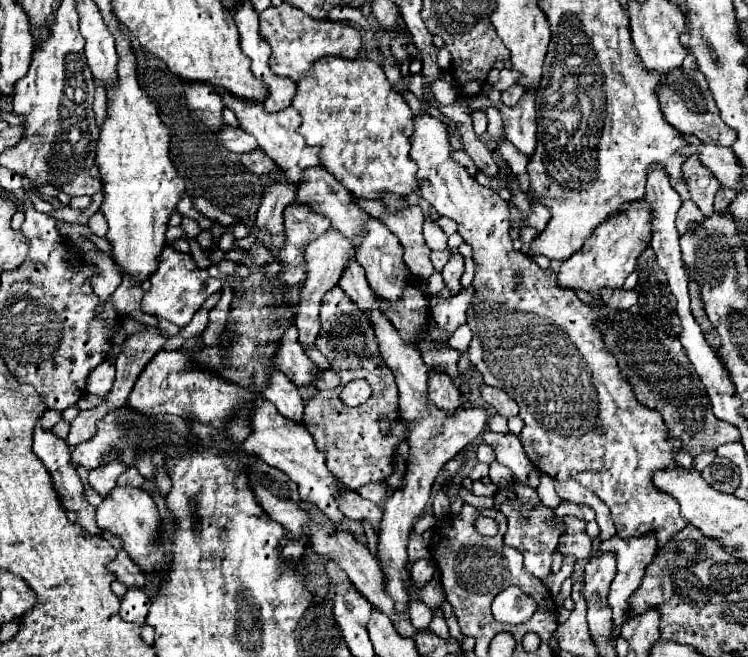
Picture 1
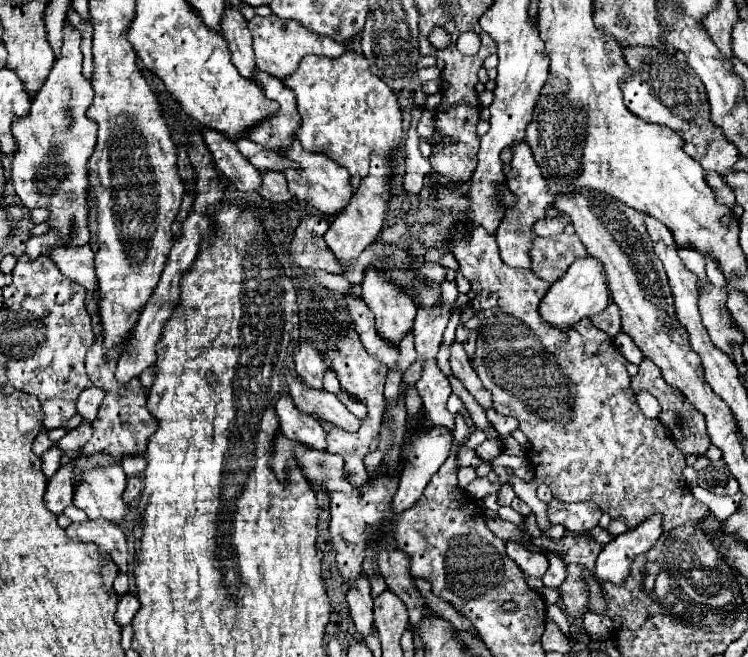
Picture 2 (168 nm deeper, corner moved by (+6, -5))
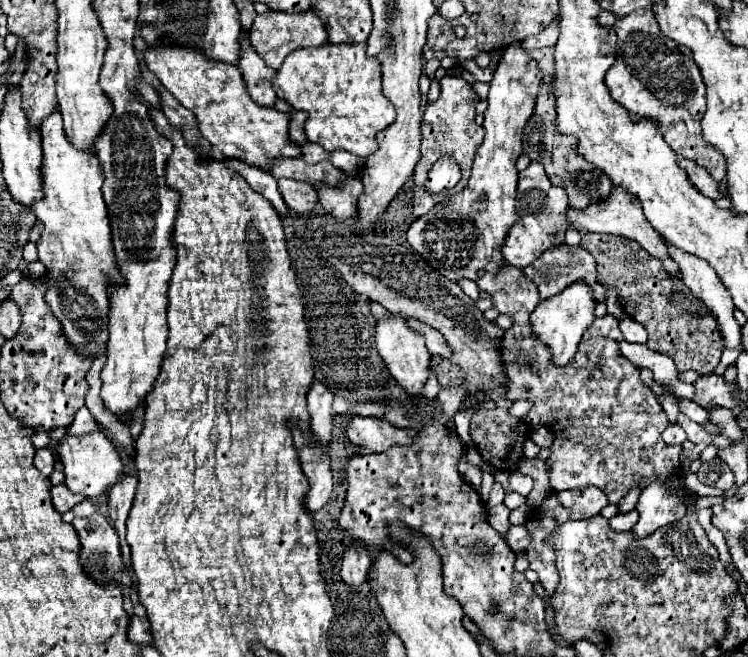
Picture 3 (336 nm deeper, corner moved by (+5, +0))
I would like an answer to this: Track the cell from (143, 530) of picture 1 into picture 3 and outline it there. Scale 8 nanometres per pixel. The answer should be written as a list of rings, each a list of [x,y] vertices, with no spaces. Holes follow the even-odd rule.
[[[94,431],[88,435],[64,435],[56,449],[66,475],[66,487],[72,493],[82,493],[86,497],[98,497],[106,493],[116,481],[122,481],[122,459],[116,451],[116,447],[110,443],[110,439],[102,431]]]

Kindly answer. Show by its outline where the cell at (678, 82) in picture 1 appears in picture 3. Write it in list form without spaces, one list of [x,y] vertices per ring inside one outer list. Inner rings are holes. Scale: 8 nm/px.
[[[650,7],[616,19],[614,31],[618,35],[618,57],[604,79],[610,97],[630,113],[632,121],[642,117],[656,121],[664,141],[678,155],[704,165],[714,181],[720,183],[726,177],[726,161],[702,139],[700,121],[706,111],[706,87],[694,59],[684,55],[674,41],[662,37]]]

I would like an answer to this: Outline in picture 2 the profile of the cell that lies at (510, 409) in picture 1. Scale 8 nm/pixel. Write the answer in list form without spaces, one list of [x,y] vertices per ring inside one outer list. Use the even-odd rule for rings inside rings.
[[[453,344],[451,348],[451,358],[449,358],[449,364],[451,364],[451,370],[453,374],[463,382],[463,386],[469,390],[469,394],[485,408],[493,408],[493,394],[489,394],[489,390],[485,390],[485,386],[481,384],[477,372],[471,368],[469,364],[469,358],[467,358],[467,352],[463,350],[461,344]]]

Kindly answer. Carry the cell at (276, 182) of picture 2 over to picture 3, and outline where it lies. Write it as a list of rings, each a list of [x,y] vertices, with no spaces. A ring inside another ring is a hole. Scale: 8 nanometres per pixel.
[[[280,179],[278,189],[286,205],[298,215],[310,215],[318,203],[318,193],[308,183],[294,181],[294,179]]]

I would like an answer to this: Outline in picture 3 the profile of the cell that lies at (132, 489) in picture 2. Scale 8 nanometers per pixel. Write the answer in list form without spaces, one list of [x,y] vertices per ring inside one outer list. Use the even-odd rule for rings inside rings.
[[[126,475],[122,481],[118,481],[110,489],[110,495],[108,495],[108,515],[110,515],[114,529],[120,535],[120,549],[122,549],[124,559],[128,559],[128,555],[130,555],[130,547],[124,541],[124,535],[126,535],[126,519],[128,519],[128,511],[132,507],[136,485],[138,485],[138,479],[134,475]]]

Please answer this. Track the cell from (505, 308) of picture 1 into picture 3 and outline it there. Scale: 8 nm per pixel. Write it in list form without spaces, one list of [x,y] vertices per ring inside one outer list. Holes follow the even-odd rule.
[[[510,265],[502,267],[498,275],[484,273],[476,283],[484,293],[492,297],[494,307],[500,313],[510,315],[514,319],[514,327],[508,329],[502,339],[502,363],[508,373],[506,397],[510,397],[512,401],[516,399],[532,401],[534,407],[524,417],[524,421],[532,429],[538,429],[542,425],[552,429],[556,439],[552,443],[552,455],[546,461],[552,467],[550,485],[556,491],[574,489],[580,485],[594,485],[608,495],[610,503],[620,503],[620,499],[628,495],[630,487],[638,483],[638,479],[646,479],[644,485],[650,481],[664,481],[668,487],[666,475],[680,471],[678,455],[682,447],[670,447],[662,441],[662,431],[668,427],[666,413],[660,407],[656,395],[640,381],[640,369],[620,353],[618,343],[606,337],[584,339],[580,341],[576,359],[570,365],[566,367],[550,365],[550,349],[538,339],[534,339],[530,333],[530,313],[538,305],[536,285],[520,269]]]

